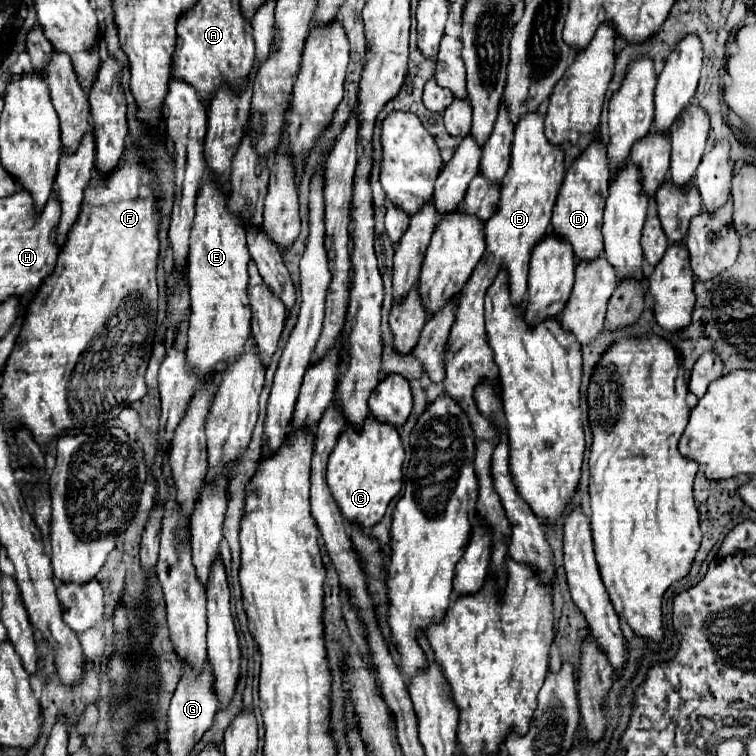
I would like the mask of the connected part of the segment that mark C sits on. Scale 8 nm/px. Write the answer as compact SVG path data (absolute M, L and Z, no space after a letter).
M364 420L360 432L346 428L332 450L328 460L328 486L334 500L338 502L342 514L350 522L358 522L364 528L372 528L382 520L390 500L402 488L402 464L404 464L404 446L398 434L398 428L388 428L388 424L376 424L376 420Z

